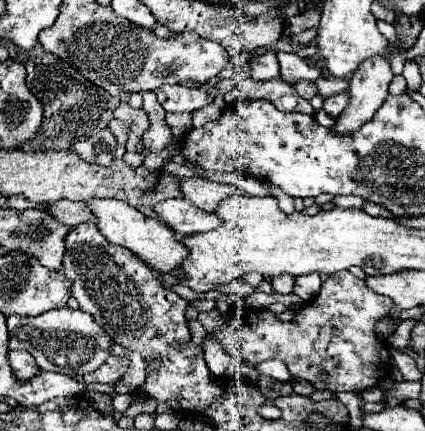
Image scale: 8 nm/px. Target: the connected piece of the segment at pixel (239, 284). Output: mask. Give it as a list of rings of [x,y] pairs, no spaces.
[[[236,279],[236,281],[232,281],[232,283],[218,285],[216,290],[222,294],[240,295],[240,297],[246,297],[246,295],[252,295],[252,293],[256,291],[256,287],[248,285],[244,279]]]

